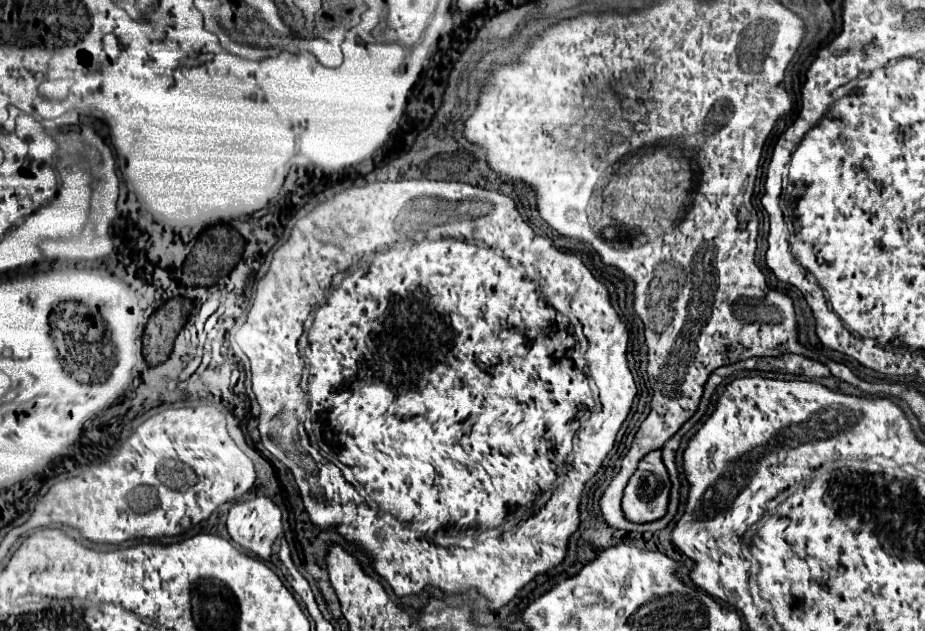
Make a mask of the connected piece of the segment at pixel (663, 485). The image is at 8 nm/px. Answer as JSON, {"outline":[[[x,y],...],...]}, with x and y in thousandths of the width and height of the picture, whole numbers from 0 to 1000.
{"outline":[[[714,713],[701,716],[688,748],[681,754],[675,786],[672,811],[681,827],[705,827],[720,815],[724,786],[724,758],[716,735]]]}

